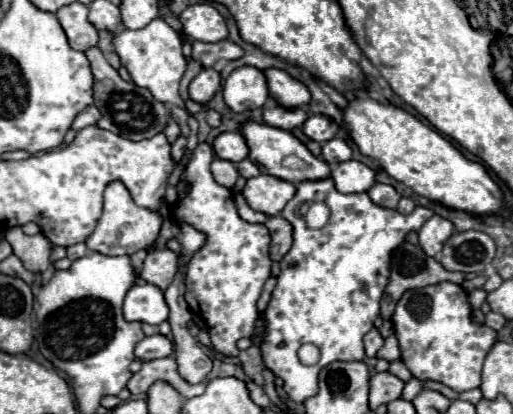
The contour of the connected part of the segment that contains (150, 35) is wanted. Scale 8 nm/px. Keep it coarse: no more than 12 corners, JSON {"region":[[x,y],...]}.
{"region":[[163,19],[115,31],[135,85],[185,107],[181,39]]}

